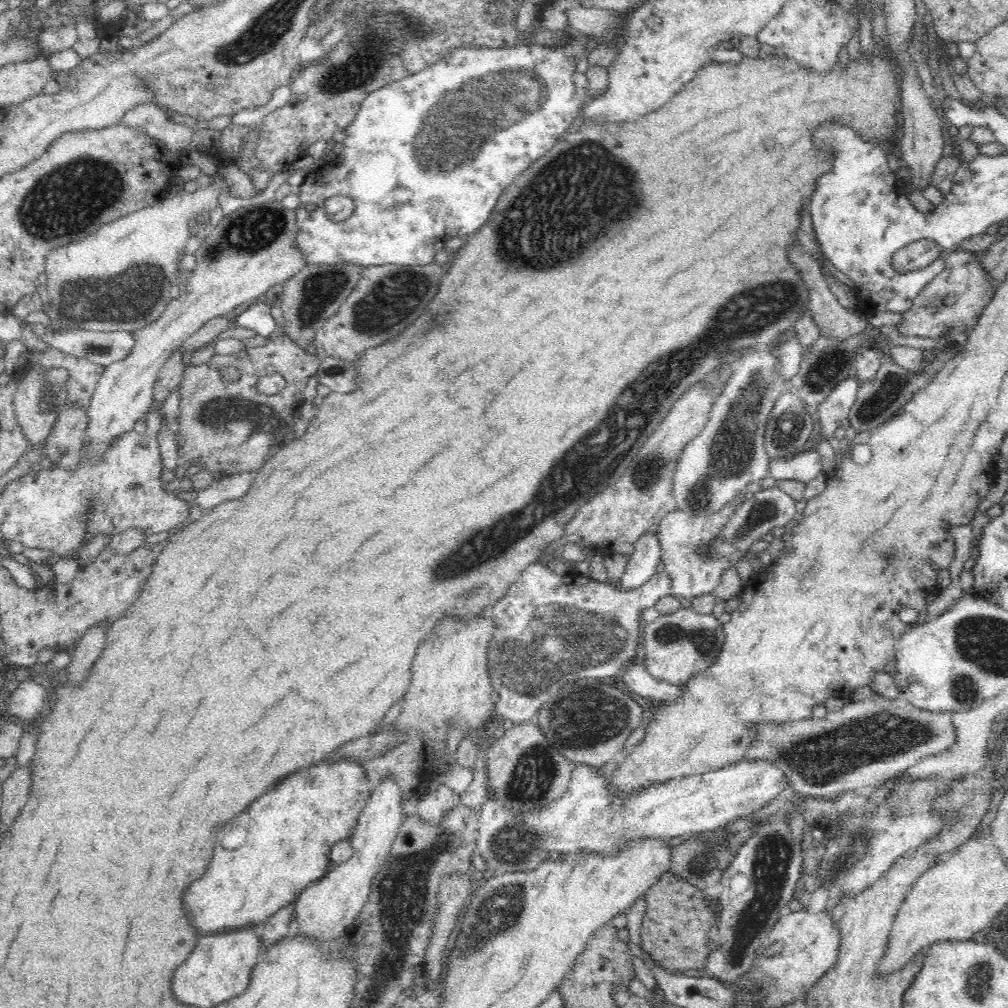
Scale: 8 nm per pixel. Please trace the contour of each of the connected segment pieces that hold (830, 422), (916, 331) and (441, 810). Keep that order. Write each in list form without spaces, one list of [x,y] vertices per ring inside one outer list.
[[[855,377],[846,378],[840,382],[836,389],[824,400],[817,409],[815,419],[819,419],[823,440],[835,437],[836,430],[840,428],[844,418],[848,418],[860,390],[861,381]]]
[[[952,250],[946,254],[946,268],[931,280],[912,302],[912,308],[903,312],[898,332],[893,336],[922,336],[939,338],[952,327],[970,332],[982,314],[983,308],[992,300],[996,288],[991,288],[991,278],[984,272],[979,257],[974,252]]]
[[[445,784],[430,790],[416,806],[416,813],[424,823],[430,825],[442,822],[448,811],[451,811],[460,802],[460,795],[456,794]]]

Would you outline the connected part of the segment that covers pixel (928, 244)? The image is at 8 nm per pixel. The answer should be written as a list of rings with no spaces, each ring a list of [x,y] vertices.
[[[924,239],[912,242],[897,250],[892,256],[892,266],[896,272],[906,274],[928,266],[939,257],[943,248],[933,240]]]

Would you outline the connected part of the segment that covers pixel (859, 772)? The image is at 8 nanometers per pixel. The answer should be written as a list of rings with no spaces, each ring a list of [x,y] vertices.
[[[867,693],[864,696],[859,695],[856,699],[851,700],[850,703],[844,705],[839,711],[828,711],[823,718],[810,717],[788,723],[758,723],[755,726],[755,737],[745,752],[745,758],[750,761],[755,759],[770,760],[780,770],[785,772],[790,785],[796,793],[806,795],[808,798],[816,796],[818,799],[828,799],[828,801],[832,801],[835,800],[834,797],[836,794],[841,796],[844,792],[856,790],[862,786],[882,784],[882,782],[887,779],[904,772],[907,768],[916,764],[922,757],[936,755],[939,752],[945,751],[951,745],[954,745],[957,734],[952,726],[951,718],[953,714],[954,712],[928,712],[921,708],[916,708],[910,701],[906,700],[906,698],[900,696],[895,699],[890,699],[883,695]]]

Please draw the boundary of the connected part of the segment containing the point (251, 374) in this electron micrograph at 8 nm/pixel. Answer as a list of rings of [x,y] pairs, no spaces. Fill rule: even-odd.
[[[276,335],[269,338],[264,346],[244,347],[237,353],[215,354],[206,364],[188,365],[180,384],[180,429],[178,432],[178,452],[181,461],[191,460],[217,477],[230,476],[236,472],[256,472],[275,450],[280,450],[290,441],[297,441],[294,431],[294,412],[301,405],[303,393],[311,376],[316,376],[321,358],[316,352],[298,346],[288,335]],[[220,368],[236,368],[239,380],[222,380]],[[279,373],[286,380],[286,387],[275,396],[266,396],[257,390],[256,384],[263,376]]]

